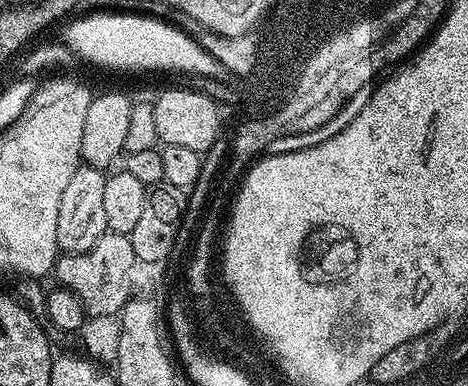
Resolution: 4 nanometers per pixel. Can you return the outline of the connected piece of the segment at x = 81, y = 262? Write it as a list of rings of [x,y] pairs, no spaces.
[[[106,232],[96,239],[88,251],[62,253],[54,262],[53,276],[58,276],[57,284],[73,293],[79,304],[91,318],[113,318],[121,314],[132,296],[133,265],[135,263],[132,243],[125,233]]]

